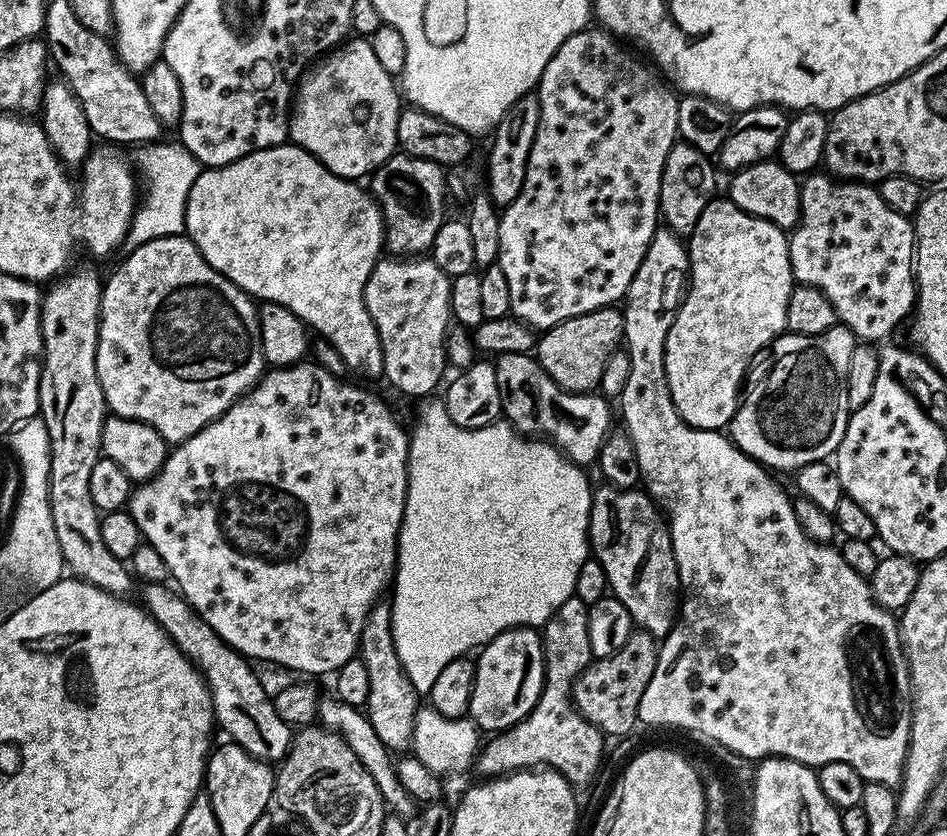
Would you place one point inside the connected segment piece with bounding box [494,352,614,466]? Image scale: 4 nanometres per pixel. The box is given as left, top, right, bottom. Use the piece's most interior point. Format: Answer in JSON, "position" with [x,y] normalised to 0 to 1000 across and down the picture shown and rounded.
{"position":[609,506]}

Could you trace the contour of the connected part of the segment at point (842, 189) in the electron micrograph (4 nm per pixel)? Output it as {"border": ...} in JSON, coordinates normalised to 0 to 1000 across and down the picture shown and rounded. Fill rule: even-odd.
{"border":[[[863,203],[848,212],[845,222],[845,264],[832,282],[836,333],[841,340],[860,342],[876,356],[883,382],[901,400],[917,383],[925,402],[933,402],[955,377],[964,372],[967,361],[965,303],[967,280],[962,262],[931,242],[920,219],[889,215],[873,205]]]}

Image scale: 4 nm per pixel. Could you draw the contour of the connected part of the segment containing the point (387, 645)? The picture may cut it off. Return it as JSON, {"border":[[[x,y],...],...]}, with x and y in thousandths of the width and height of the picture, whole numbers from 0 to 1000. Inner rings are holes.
{"border":[[[402,715],[386,734],[386,744],[382,749],[378,788],[386,797],[389,807],[389,840],[386,855],[391,868],[395,868],[399,883],[415,902],[427,902],[435,895],[435,879],[439,854],[446,846],[441,836],[439,822],[427,804],[424,792],[420,787],[420,778],[416,773],[416,749],[414,748],[414,725],[409,717]]]}

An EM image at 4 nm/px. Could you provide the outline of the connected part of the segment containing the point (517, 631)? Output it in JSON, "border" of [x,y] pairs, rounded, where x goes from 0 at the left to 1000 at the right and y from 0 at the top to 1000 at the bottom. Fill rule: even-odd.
{"border":[[[540,751],[520,762],[502,786],[503,805],[496,825],[494,856],[511,878],[533,876],[564,849],[574,819],[574,768],[564,751]]]}

